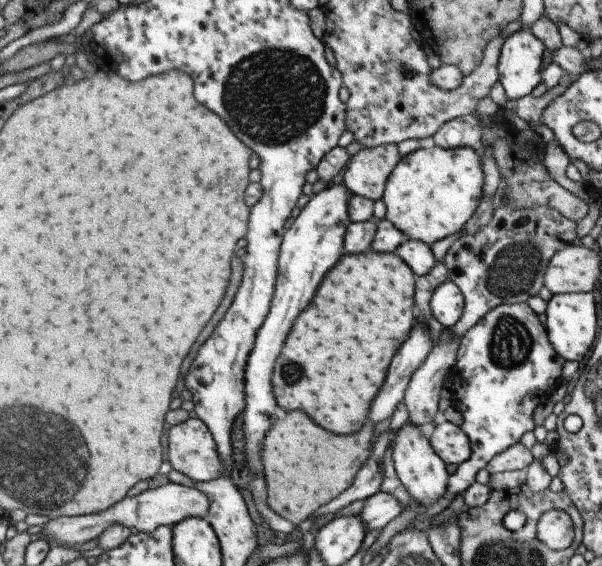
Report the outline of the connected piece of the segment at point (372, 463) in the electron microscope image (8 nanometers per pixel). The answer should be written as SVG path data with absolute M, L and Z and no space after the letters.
M383 431L377 436L370 455L355 473L352 483L333 500L327 501L322 507L315 509L313 516L323 516L327 512L336 513L347 504L368 498L379 491L383 479L383 454L391 443L389 433Z

